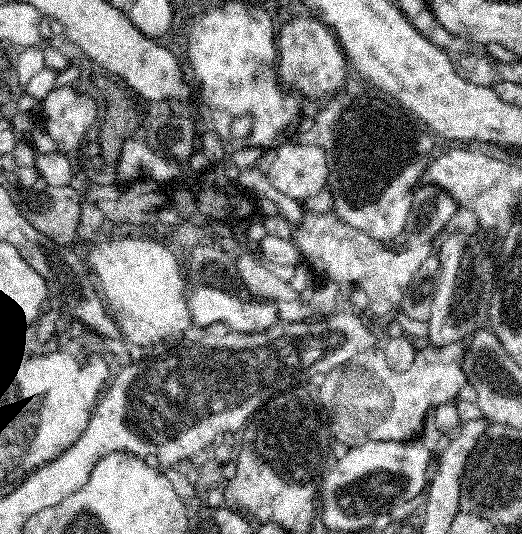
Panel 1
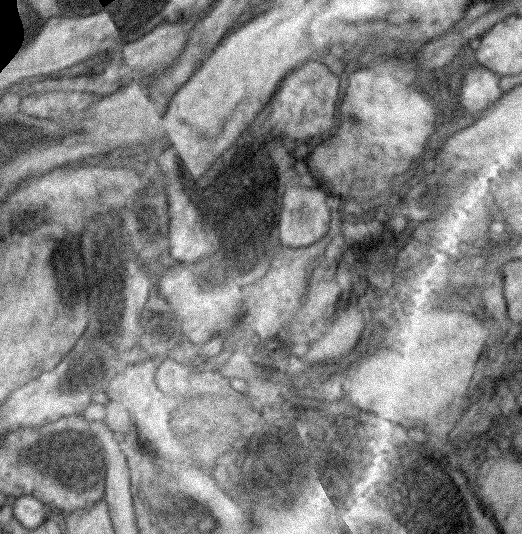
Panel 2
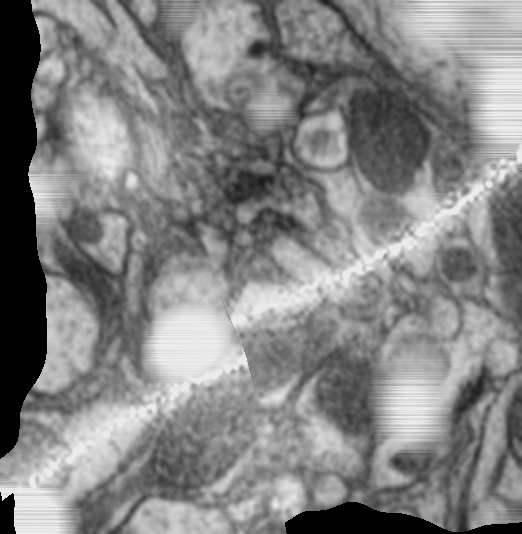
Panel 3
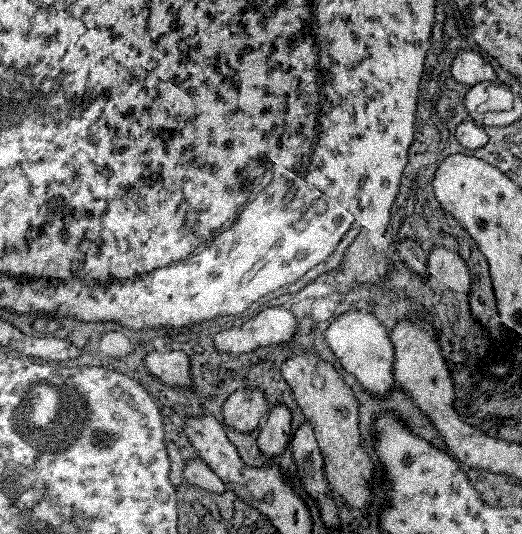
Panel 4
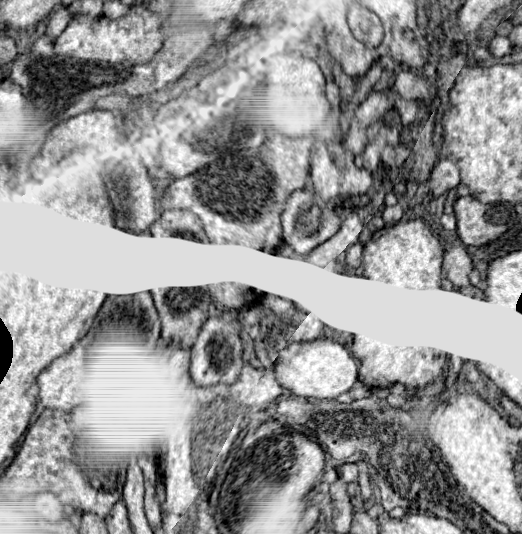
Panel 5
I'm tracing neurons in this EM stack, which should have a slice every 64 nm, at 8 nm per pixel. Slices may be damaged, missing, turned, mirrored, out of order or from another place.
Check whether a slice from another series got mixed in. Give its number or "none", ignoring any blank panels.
4

